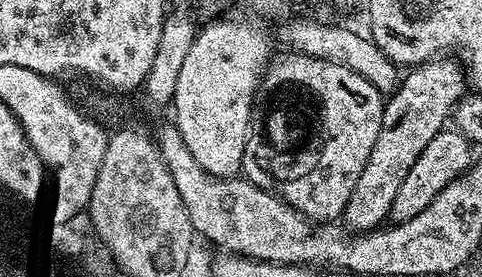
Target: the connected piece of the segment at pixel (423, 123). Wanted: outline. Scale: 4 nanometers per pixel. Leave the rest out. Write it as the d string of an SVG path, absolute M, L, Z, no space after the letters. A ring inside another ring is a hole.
M452 57L432 58L405 73L395 92L384 102L378 139L370 151L370 159L366 159L366 167L362 167L362 175L358 175L350 203L344 208L343 224L357 234L379 229L389 220L394 195L398 195L402 179L414 167L414 159L449 124L450 114L466 93L465 70Z

